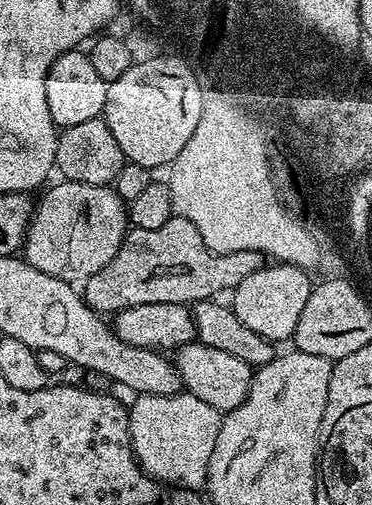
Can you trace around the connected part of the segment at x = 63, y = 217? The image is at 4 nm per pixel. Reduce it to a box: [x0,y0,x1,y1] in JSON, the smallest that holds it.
[22,180,130,284]

